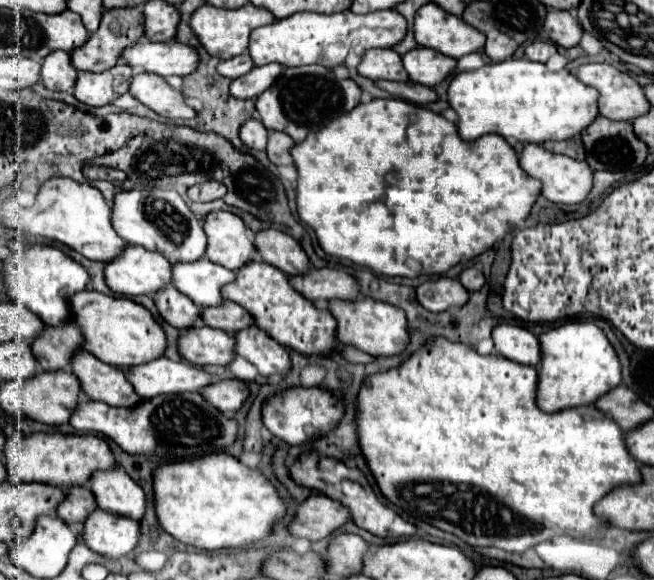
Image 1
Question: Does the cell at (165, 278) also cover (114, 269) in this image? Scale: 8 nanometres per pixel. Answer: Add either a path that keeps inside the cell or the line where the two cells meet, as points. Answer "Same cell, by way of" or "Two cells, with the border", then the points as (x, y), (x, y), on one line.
Same cell, by way of (158, 271)

